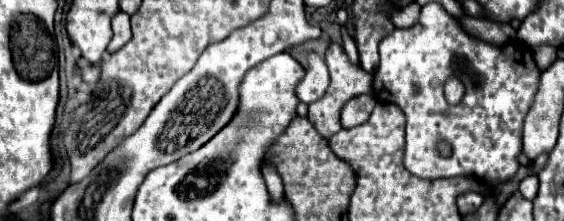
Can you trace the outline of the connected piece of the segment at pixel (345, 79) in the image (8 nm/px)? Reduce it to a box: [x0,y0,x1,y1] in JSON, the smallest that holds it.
[308,43,372,139]

